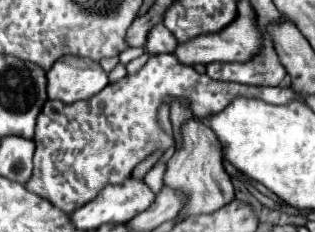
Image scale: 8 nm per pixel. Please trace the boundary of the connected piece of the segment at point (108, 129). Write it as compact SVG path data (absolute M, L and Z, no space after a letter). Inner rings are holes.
M152 55L136 75L106 85L88 101L72 105L46 101L36 121L34 173L24 187L70 215L74 209L92 201L106 185L122 183L146 155L158 147L168 149L174 143L156 121L158 105L162 105L166 95L184 97L196 103L198 117L220 113L234 97L254 97L266 103L288 103L294 99L294 91L290 89L216 83L210 77L196 73L192 67L182 65L174 55Z

